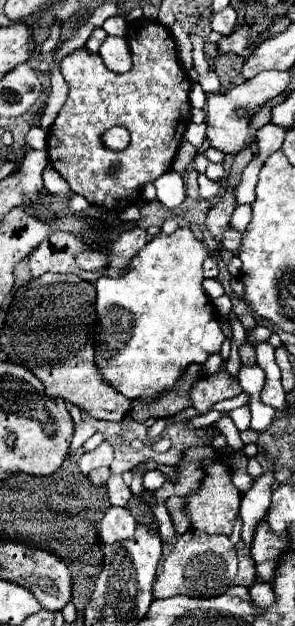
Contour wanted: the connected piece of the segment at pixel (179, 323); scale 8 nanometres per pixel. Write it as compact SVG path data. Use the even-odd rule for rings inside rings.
M178 228L172 235L154 237L134 259L130 269L116 277L100 277L96 281L96 363L104 379L128 399L152 401L160 391L172 389L182 369L190 363L204 365L206 359L220 351L224 333L220 329L218 313L202 287L202 263L208 257L208 245Z

